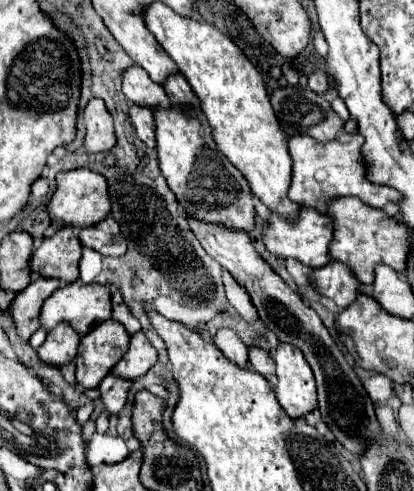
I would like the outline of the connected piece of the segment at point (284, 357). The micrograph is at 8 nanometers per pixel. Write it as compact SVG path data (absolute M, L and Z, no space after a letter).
M278 344L274 350L276 362L276 398L288 416L300 418L316 408L316 382L312 368L304 360L300 348Z

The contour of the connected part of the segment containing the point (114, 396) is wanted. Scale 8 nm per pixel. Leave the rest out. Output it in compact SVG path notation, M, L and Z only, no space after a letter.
M106 376L100 382L98 390L100 390L100 402L102 402L104 410L108 410L110 414L118 414L122 410L122 406L126 404L130 382L114 378L114 376Z

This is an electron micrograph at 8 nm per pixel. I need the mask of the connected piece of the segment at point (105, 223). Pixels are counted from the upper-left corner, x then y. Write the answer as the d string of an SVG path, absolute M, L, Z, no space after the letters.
M112 216L104 218L102 222L82 228L78 232L80 244L84 248L92 248L106 256L122 256L126 252L126 240L120 234L120 228Z

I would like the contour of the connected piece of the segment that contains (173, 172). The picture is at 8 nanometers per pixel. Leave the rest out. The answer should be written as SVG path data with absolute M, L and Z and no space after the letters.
M170 106L168 110L156 108L154 122L160 170L182 208L204 222L218 222L246 232L252 230L254 202L250 186L242 172L236 170L224 154L218 154L212 136L200 132L202 124L194 110L186 106Z

